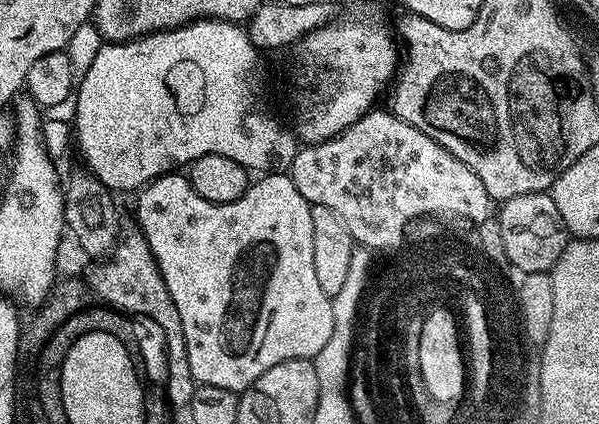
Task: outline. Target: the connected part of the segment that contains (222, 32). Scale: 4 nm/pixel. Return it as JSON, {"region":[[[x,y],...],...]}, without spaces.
{"region":[[[199,18],[183,26],[177,26],[174,30],[158,30],[156,34],[146,34],[143,38],[133,38],[129,42],[111,42],[101,45],[97,57],[85,74],[80,75],[75,86],[77,115],[72,120],[71,129],[77,133],[77,150],[85,161],[84,169],[101,179],[106,188],[112,192],[133,189],[136,191],[140,187],[149,185],[155,178],[162,178],[164,174],[188,167],[189,163],[204,154],[231,156],[231,160],[243,164],[246,170],[256,172],[258,175],[288,171],[297,155],[299,139],[288,125],[280,126],[279,123],[269,119],[269,114],[261,103],[261,74],[257,71],[257,57],[259,51],[249,38],[248,29],[244,25],[217,18]]]}

